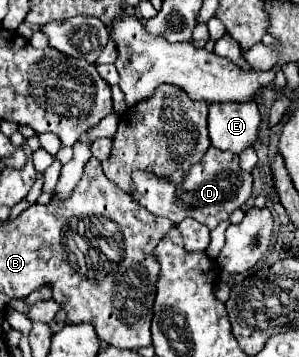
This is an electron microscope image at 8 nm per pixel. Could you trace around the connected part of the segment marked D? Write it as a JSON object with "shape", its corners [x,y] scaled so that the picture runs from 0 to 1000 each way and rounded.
{"shape":[[[702,415],[676,443],[676,454],[635,471],[635,487],[609,515],[555,510],[542,499],[515,499],[515,487],[468,476],[448,482],[441,499],[448,499],[441,555],[462,571],[475,571],[495,594],[548,605],[575,627],[602,627],[622,605],[642,605],[649,616],[689,627],[702,644],[716,644],[742,616],[763,616],[763,605],[789,583],[809,583],[843,543],[843,493],[803,476],[796,443],[783,431],[742,426],[729,415]]]}

